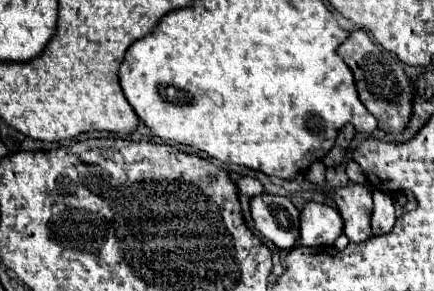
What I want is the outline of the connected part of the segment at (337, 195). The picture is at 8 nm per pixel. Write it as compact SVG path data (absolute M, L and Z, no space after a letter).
M350 183L346 187L328 189L328 195L334 199L342 219L344 233L352 243L360 243L372 237L370 215L372 215L372 193L362 185Z

